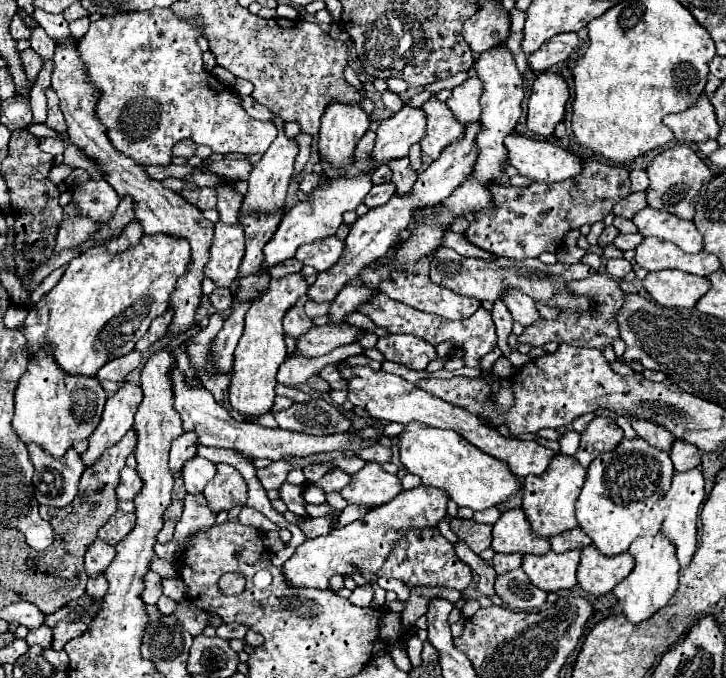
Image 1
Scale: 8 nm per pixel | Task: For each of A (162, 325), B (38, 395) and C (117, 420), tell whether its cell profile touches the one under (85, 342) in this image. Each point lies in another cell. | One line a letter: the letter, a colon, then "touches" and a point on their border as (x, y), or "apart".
A: touches (148, 327)
B: touches (60, 365)
C: apart

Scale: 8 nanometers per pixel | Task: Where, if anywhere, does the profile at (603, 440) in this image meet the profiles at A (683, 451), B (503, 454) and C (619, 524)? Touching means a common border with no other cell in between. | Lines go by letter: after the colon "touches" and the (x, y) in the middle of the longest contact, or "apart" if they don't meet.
A: apart
B: apart
C: touches (605, 452)

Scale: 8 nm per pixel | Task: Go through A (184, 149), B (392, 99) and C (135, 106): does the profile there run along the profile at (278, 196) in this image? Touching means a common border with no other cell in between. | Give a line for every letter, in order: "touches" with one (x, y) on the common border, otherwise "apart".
A: apart
B: apart
C: touches (274, 138)

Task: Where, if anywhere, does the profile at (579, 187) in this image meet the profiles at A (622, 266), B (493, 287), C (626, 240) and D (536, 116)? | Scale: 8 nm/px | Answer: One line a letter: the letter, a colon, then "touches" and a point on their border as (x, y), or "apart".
A: apart
B: touches (517, 260)
C: apart
D: apart

